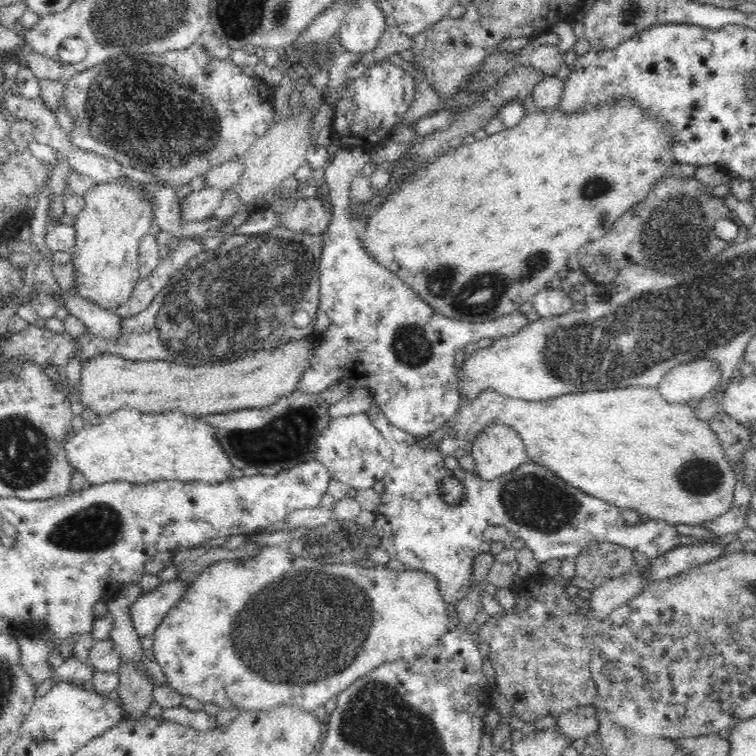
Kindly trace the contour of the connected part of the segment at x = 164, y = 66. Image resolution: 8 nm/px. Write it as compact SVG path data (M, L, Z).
M198 40L184 50L162 54L138 54L112 57L98 66L84 70L63 83L64 105L74 119L70 143L74 147L117 160L121 166L131 166L161 178L166 187L184 186L192 178L205 175L224 162L242 157L258 138L274 123L272 99L260 77L245 74L229 57L216 59Z

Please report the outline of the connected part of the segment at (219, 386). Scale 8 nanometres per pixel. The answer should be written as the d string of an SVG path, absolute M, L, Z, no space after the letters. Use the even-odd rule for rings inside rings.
M314 334L278 344L273 350L256 350L243 355L240 359L231 359L214 366L182 366L165 360L131 361L118 355L102 353L88 359L81 366L78 386L69 387L80 398L83 408L90 408L102 418L120 408L132 408L144 414L164 414L164 412L181 412L188 416L218 414L226 411L266 408L280 398L293 393L303 375L303 370L310 366L310 357L317 343L318 335Z

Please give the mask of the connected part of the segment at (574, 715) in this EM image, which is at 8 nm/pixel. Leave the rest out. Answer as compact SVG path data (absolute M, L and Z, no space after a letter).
M595 704L576 706L558 716L556 728L570 738L586 738L598 730L598 710Z

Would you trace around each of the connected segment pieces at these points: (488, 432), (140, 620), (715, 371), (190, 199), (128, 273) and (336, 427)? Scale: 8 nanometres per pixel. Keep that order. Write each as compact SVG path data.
M494 422L488 429L481 431L477 440L471 444L469 451L474 459L473 472L482 479L482 481L490 482L503 475L512 473L514 470L529 462L528 452L522 439L518 436L518 432L501 422Z
M177 579L161 582L156 589L144 591L132 603L129 615L141 637L153 634L166 613L183 597L187 584Z
M698 358L667 372L657 389L668 402L697 403L725 377L715 360Z
M206 188L192 191L181 201L181 222L200 222L209 218L220 206L225 191L221 188Z
M126 175L112 182L96 184L83 196L84 208L73 224L76 244L71 263L76 270L75 284L78 286L72 291L111 311L130 298L140 279L138 247L142 238L150 235L151 224L154 223L151 202L139 184Z
M366 413L330 419L328 427L322 430L322 434L316 438L314 455L316 455L317 461L326 466L332 479L338 480L356 491L373 488L376 482L383 481L393 462L392 448L388 445L388 441L380 435L380 431L374 427L374 423L370 422L370 417Z

